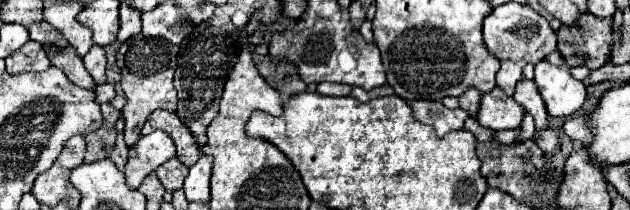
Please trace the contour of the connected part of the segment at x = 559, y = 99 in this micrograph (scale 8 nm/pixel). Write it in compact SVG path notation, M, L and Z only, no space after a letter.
M541 60L535 66L535 82L549 116L571 116L585 102L585 86L569 74L567 66L551 66Z

